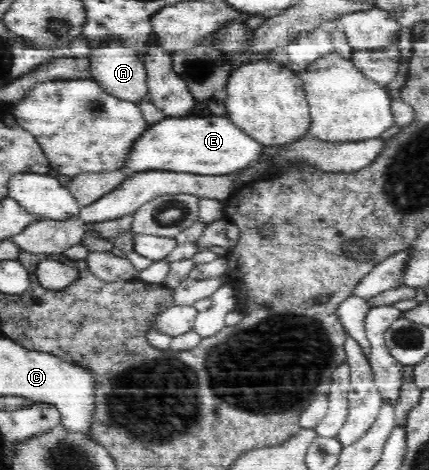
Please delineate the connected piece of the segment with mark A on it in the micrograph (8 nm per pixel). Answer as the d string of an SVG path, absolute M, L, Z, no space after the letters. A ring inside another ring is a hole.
M105 40L100 46L91 48L89 55L92 79L103 86L106 93L124 101L134 101L137 104L146 98L147 71L138 53L132 46L124 45L120 41Z

